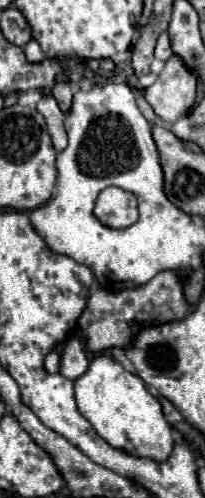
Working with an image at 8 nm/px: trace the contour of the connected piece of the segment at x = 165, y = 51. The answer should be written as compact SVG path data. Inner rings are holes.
M163 32L159 36L159 42L157 42L157 48L155 48L155 56L159 60L169 60L173 56L173 50L171 50L171 44L169 44L169 34Z

